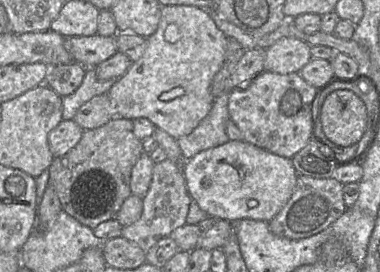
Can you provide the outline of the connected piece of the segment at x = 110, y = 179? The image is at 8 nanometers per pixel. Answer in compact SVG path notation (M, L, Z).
M113 117L100 127L84 130L80 141L71 150L62 156L54 157L48 168L48 185L55 190L62 211L93 230L100 223L115 219L123 202L132 195L131 171L142 153L145 153L142 141L133 133L132 119Z

